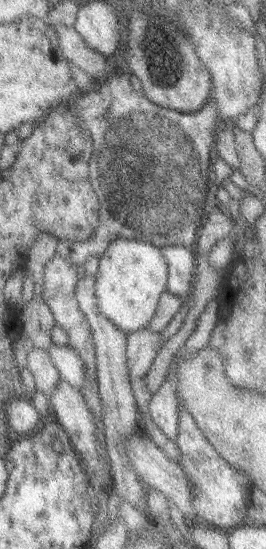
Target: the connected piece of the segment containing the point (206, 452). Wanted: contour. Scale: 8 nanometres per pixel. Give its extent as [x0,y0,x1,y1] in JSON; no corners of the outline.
[174,402,250,531]

